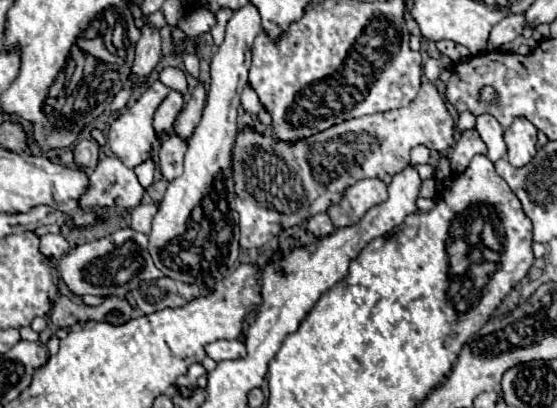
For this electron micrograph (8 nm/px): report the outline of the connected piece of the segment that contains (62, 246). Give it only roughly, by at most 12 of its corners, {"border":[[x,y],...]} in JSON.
{"border":[[43,235],[41,253],[59,259],[69,249],[63,235]]}

